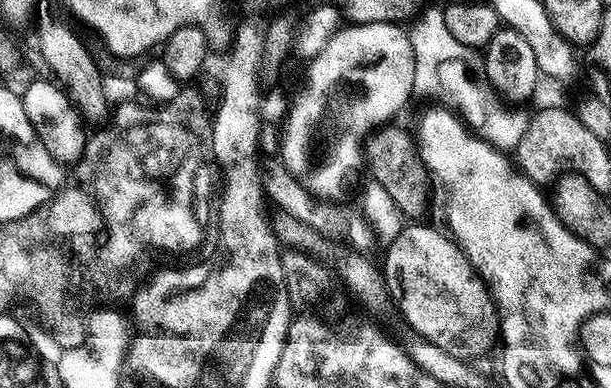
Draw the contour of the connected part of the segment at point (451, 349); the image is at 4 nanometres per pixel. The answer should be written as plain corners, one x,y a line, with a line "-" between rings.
412,222
405,226
387,245
388,254
382,263
382,275
387,295
392,295
398,311
404,315
411,331
423,340
430,341
438,350
454,354
460,360
472,362
477,356
487,356
492,347
497,347
500,331
500,317
496,315
496,304
487,284
472,269
472,263
464,256
464,251
443,231
427,228
424,224

